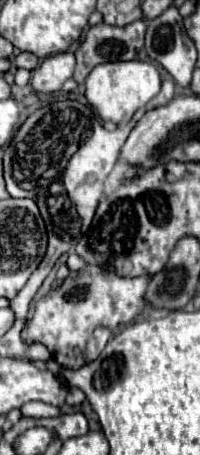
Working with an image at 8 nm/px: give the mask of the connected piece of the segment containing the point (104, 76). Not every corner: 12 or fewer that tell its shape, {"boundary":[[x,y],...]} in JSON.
{"boundary":[[143,61],[95,65],[85,97],[103,121],[127,123],[161,87]]}

